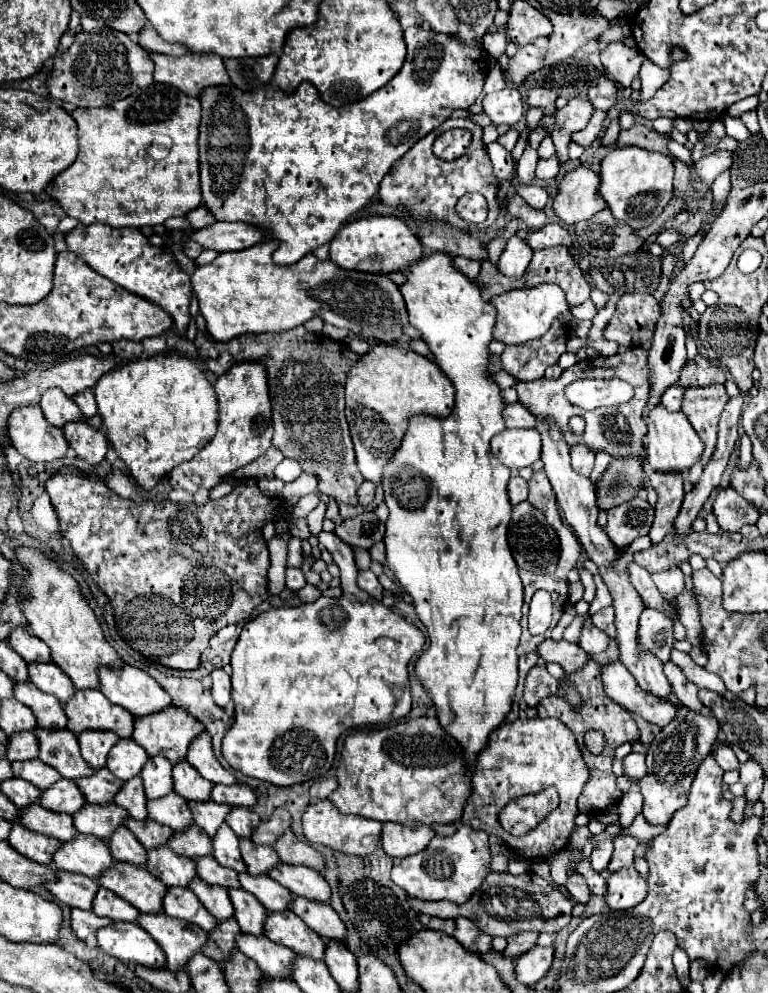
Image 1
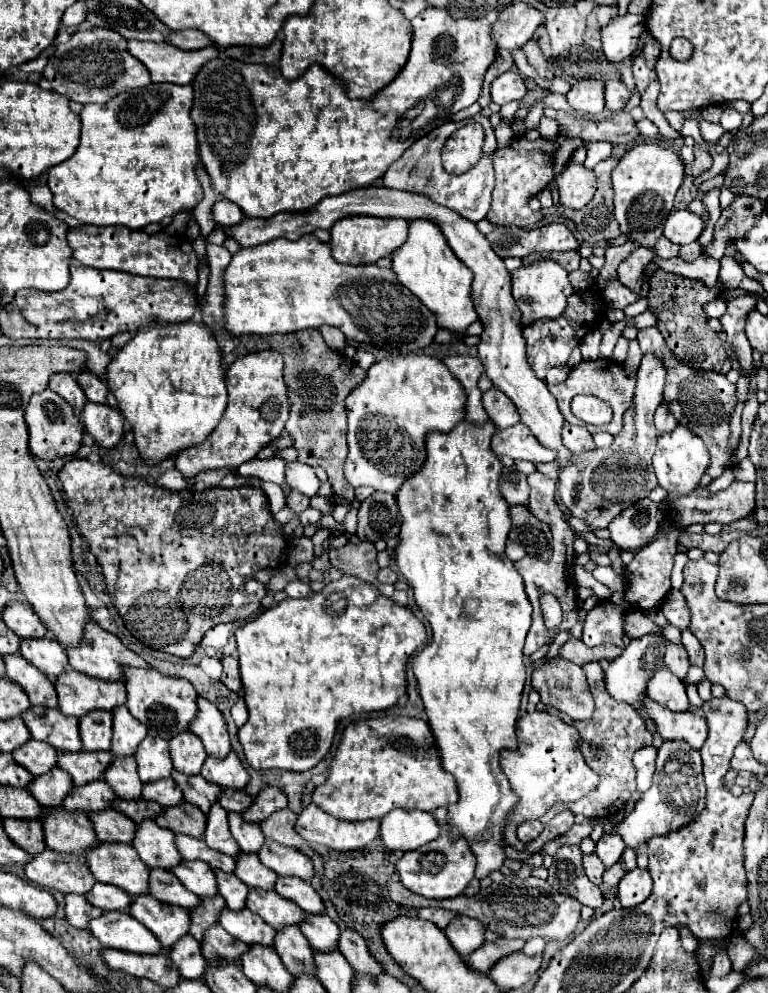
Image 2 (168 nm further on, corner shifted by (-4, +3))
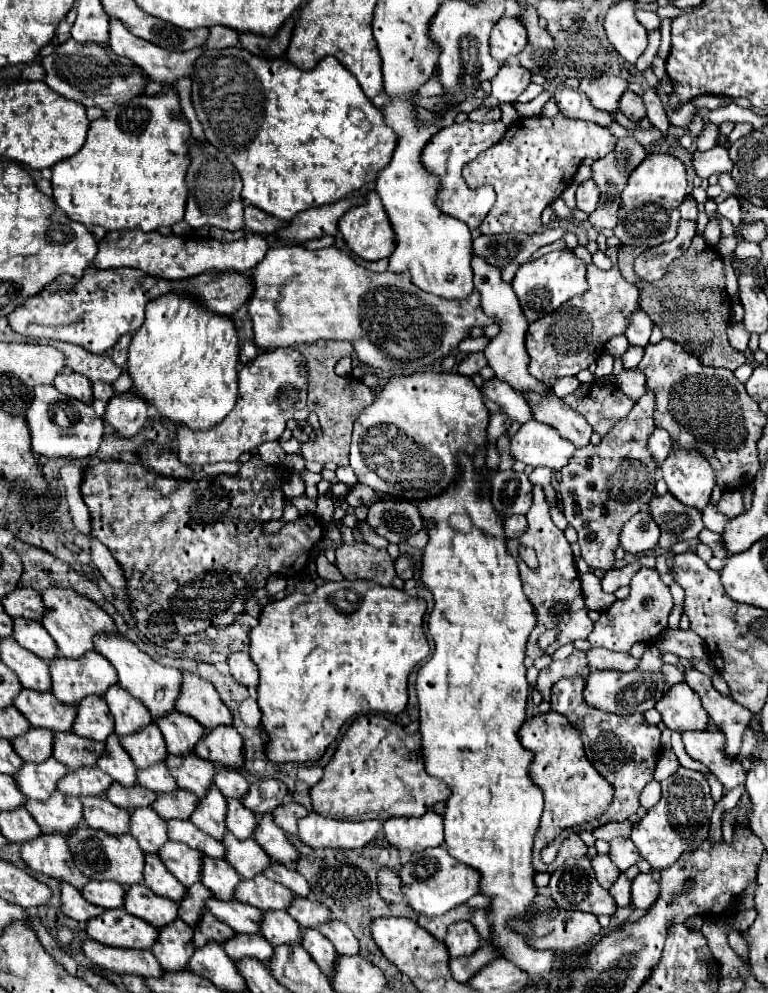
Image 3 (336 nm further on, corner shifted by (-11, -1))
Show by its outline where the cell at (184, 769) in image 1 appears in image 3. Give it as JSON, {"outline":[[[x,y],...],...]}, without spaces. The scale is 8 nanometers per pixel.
{"outline":[[[168,713],[168,717],[160,717],[160,721],[154,721],[158,729],[164,735],[168,753],[184,755],[194,751],[194,745],[202,739],[204,727],[198,721],[192,721],[192,717],[184,717],[184,713]]]}

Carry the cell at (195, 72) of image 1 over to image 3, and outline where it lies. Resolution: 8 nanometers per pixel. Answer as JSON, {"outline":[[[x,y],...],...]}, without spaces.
{"outline":[[[116,17],[110,19],[114,19],[110,21],[110,45],[114,53],[132,59],[136,65],[148,71],[154,81],[166,81],[170,85],[176,83],[180,77],[190,73],[192,63],[200,57],[202,49],[198,47],[184,53],[170,53],[158,45],[152,45],[150,41],[134,37],[122,25],[122,21],[116,21]]]}

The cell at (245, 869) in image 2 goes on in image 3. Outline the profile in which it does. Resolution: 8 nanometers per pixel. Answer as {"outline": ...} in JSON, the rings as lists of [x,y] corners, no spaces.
{"outline":[[[226,833],[222,839],[222,845],[226,847],[224,859],[244,879],[252,879],[254,875],[262,873],[264,867],[270,865],[270,857],[264,853],[264,849],[260,849],[260,845],[252,837],[236,839],[232,833]]]}

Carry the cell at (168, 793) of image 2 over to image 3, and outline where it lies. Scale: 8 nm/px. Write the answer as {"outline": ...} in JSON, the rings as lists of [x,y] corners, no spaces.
{"outline":[[[160,761],[160,765],[152,765],[152,769],[138,769],[136,779],[140,781],[140,785],[156,793],[170,793],[178,787],[172,775],[168,773],[168,767],[164,765],[164,761]]]}

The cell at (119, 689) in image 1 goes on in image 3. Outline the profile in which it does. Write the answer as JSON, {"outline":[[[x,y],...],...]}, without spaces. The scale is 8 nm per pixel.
{"outline":[[[50,585],[50,587],[42,589],[40,595],[44,601],[44,617],[40,619],[40,623],[50,633],[50,637],[56,641],[62,657],[70,657],[70,659],[82,657],[86,651],[94,649],[92,637],[96,633],[100,633],[100,631],[114,633],[116,631],[112,617],[102,607],[98,607],[94,601],[90,601],[86,595],[80,595],[74,589]]]}

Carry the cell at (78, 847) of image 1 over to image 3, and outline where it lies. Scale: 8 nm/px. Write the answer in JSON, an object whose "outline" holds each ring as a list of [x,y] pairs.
{"outline":[[[56,789],[48,801],[26,801],[24,807],[44,833],[60,833],[68,837],[82,821],[82,803],[76,797],[64,797]]]}

